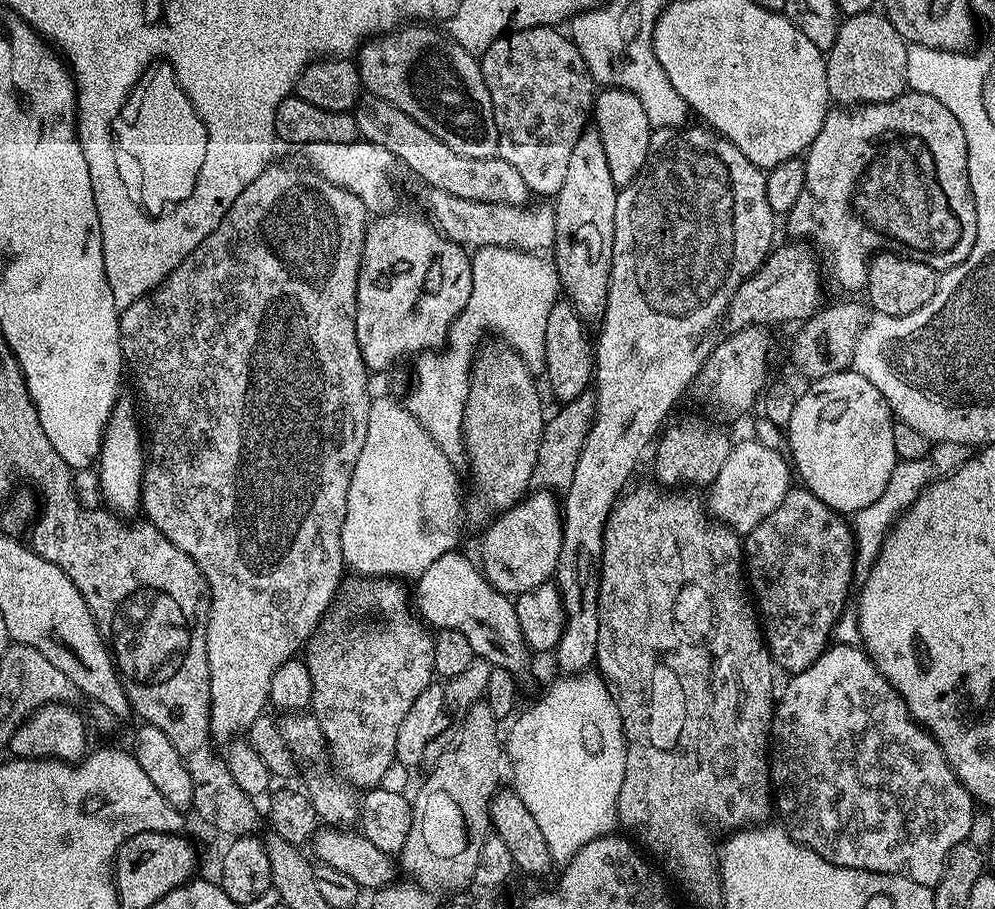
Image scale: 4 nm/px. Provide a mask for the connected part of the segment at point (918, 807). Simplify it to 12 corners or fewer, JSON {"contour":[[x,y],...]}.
{"contour":[[863,647],[779,693],[774,808],[933,889],[976,812]]}

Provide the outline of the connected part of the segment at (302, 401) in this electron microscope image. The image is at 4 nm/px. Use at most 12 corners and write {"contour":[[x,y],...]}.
{"contour":[[273,162],[120,313],[210,730],[346,565],[370,213]]}

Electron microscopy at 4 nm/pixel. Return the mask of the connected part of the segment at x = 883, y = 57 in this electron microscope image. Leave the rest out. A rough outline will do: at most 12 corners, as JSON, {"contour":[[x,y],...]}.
{"contour":[[879,11],[847,17],[827,49],[837,105],[904,95],[909,45]]}

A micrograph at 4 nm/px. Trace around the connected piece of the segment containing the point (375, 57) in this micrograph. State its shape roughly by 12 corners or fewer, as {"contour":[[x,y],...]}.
{"contour":[[435,27],[361,44],[361,85],[470,158],[497,155],[479,59]]}

